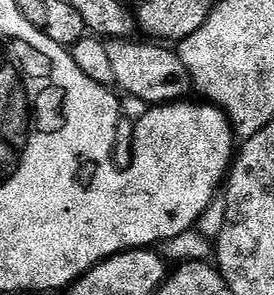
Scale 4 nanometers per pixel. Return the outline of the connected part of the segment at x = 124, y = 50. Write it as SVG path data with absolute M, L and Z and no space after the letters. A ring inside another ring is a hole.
M139 38L126 40L106 41L109 50L109 62L113 65L115 84L123 87L129 95L143 106L158 106L161 104L174 104L182 101L193 85L189 70L185 70L185 62L181 62L178 51L174 47L164 46L159 42L142 44Z

